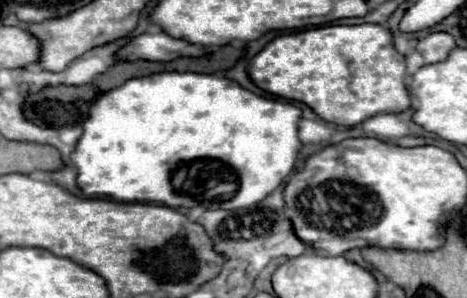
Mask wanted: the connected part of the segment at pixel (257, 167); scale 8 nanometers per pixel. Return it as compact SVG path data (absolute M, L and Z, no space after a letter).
M156 73L130 79L96 99L72 161L78 169L80 189L90 197L104 195L124 203L138 201L166 207L202 205L206 209L236 211L268 197L292 173L302 147L298 137L300 119L302 109L294 103L256 95L222 73Z

